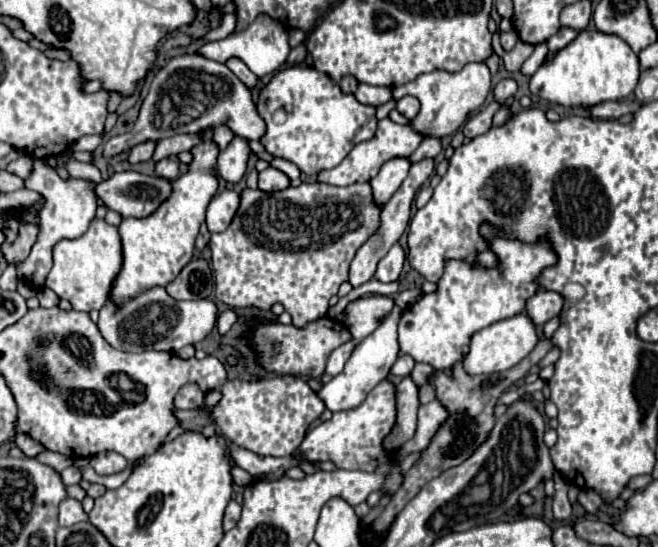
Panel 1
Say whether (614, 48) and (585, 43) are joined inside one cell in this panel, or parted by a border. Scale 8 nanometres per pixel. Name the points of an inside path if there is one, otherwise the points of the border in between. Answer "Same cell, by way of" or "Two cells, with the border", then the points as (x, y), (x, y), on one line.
Same cell, by way of (610, 53), (595, 43)

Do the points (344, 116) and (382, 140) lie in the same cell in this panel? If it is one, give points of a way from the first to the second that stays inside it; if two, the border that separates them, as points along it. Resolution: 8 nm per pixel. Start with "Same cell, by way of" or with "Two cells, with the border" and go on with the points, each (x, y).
Two cells, with the border (317, 175), (322, 170), (329, 170), (341, 164), (342, 160), (346, 159), (346, 156), (348, 156), (356, 144), (370, 140), (376, 133), (377, 120)

